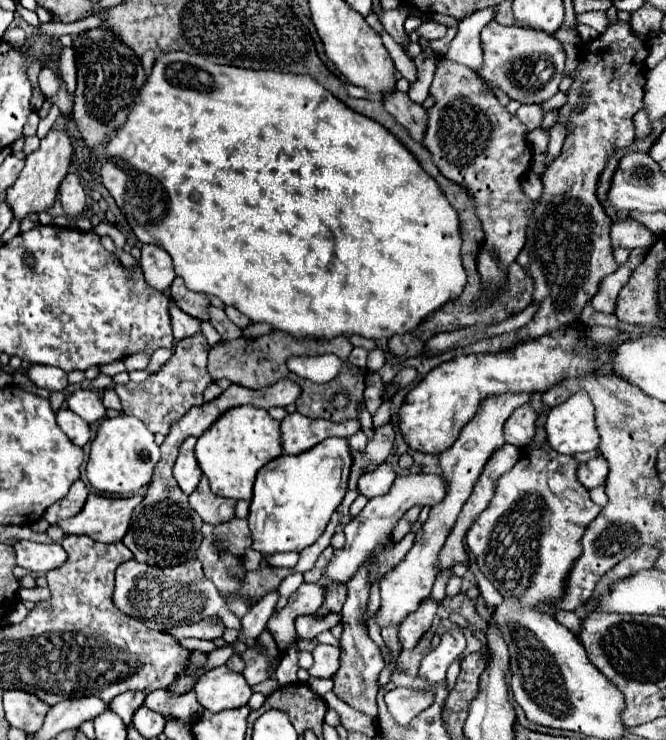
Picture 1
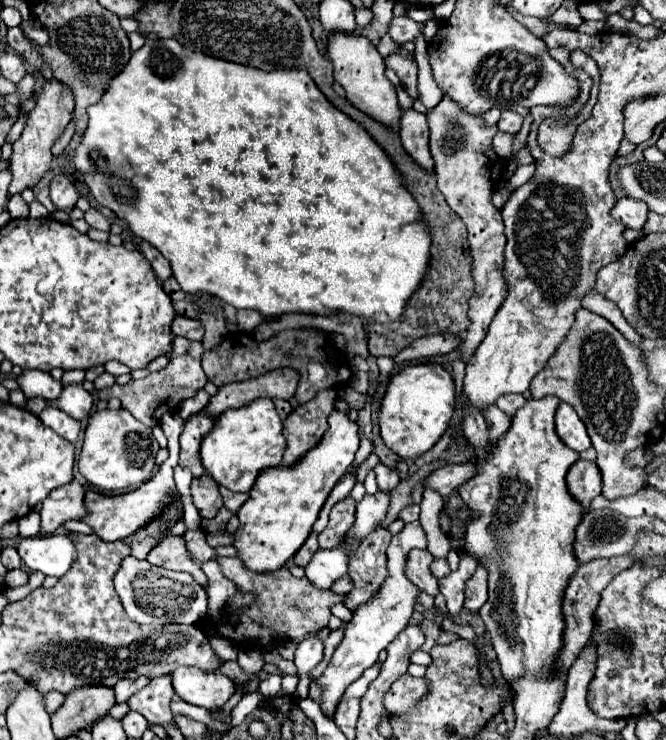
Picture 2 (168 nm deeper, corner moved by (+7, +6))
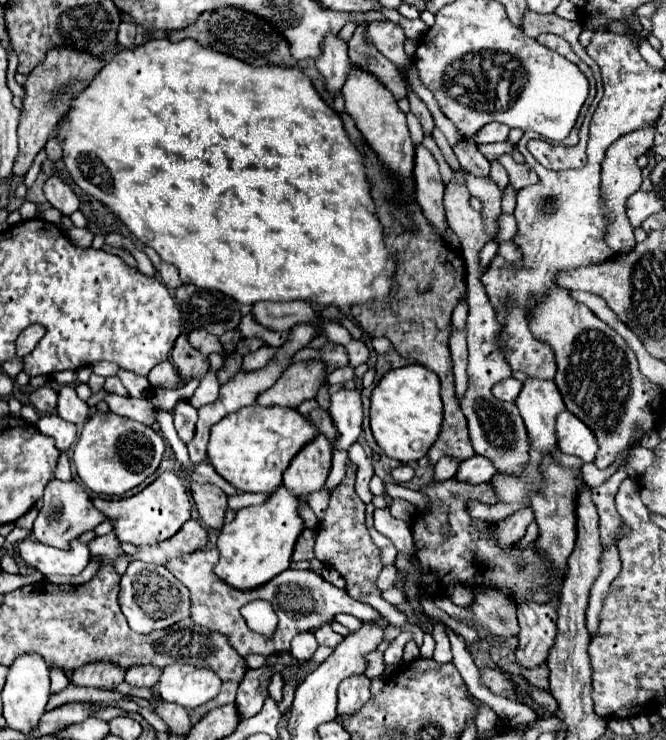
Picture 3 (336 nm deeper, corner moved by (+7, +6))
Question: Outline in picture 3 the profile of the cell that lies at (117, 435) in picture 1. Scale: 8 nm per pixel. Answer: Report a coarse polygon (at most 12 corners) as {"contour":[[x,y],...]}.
{"contour":[[97,412],[73,462],[95,494],[119,496],[147,480],[161,434]]}

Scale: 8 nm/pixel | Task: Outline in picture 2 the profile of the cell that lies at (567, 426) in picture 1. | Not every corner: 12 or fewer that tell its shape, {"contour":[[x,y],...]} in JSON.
{"contour":[[561,402],[557,434],[575,452],[591,448],[577,412]]}

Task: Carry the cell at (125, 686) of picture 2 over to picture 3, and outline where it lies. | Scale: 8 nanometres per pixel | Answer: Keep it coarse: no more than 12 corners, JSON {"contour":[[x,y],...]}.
{"contour":[[153,666],[129,668],[131,686],[157,686],[161,670]]}

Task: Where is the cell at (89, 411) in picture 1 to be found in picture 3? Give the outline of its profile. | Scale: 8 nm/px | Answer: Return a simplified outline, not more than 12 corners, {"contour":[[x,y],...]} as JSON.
{"contour":[[63,386],[57,398],[57,414],[63,420],[81,424],[89,406],[73,386]]}

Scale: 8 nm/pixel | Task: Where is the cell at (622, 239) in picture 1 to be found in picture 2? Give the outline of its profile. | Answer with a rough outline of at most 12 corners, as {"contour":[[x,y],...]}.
{"contour":[[621,198],[611,216],[641,230],[649,208],[641,200]]}

